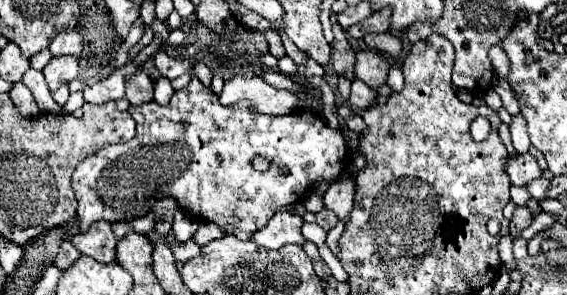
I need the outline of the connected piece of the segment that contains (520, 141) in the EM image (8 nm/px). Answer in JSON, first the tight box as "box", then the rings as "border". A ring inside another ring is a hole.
{"box":[509,116,531,154],"border":[[[515,116],[511,126],[509,126],[509,132],[511,132],[511,138],[513,138],[515,152],[517,154],[525,154],[529,150],[529,146],[531,146],[529,134],[527,134],[527,128],[525,128],[525,118],[523,116]]]}

